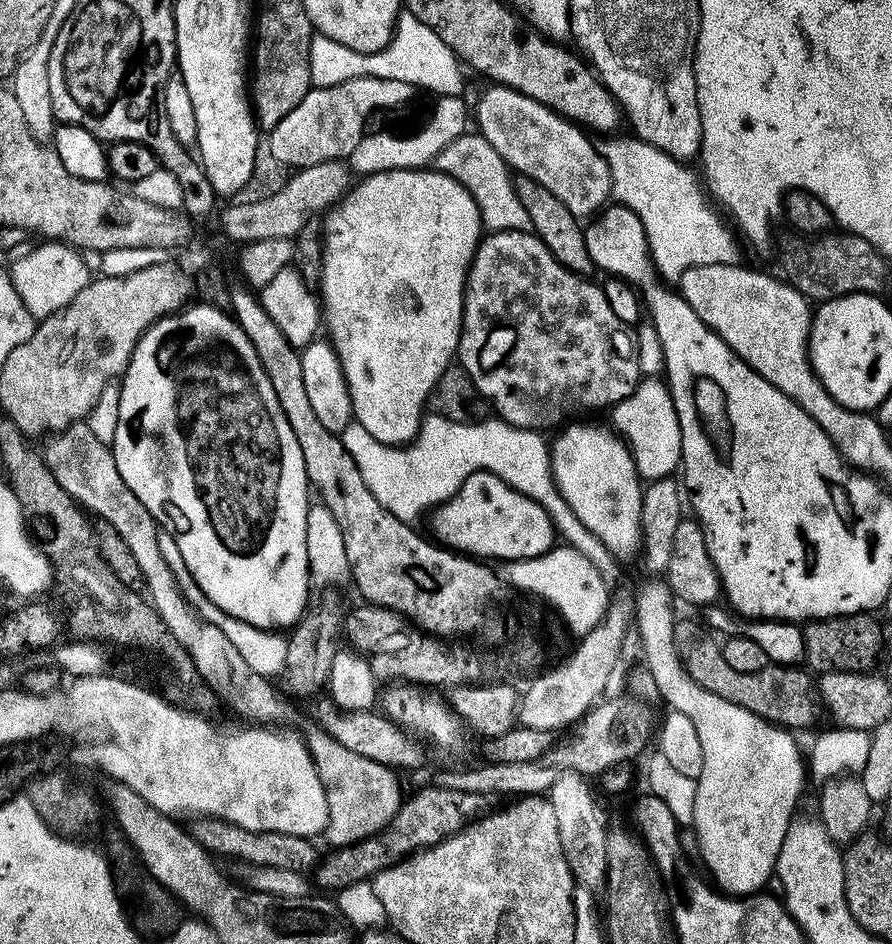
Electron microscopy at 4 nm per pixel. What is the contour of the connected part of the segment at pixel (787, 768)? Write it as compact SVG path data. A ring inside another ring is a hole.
M652 578L649 584L642 585L640 593L634 597L634 632L636 630L640 635L640 644L644 647L642 664L654 676L659 699L665 700L671 711L686 714L686 718L694 722L694 730L698 730L698 738L702 741L704 765L700 779L696 781L697 794L694 795L691 824L700 843L699 859L704 860L708 867L707 875L719 891L737 898L751 896L759 893L763 889L760 887L768 879L773 879L776 859L782 850L786 830L794 819L792 811L795 810L796 803L800 800L800 791L804 788L806 760L802 752L800 756L800 748L792 737L795 735L789 729L758 718L750 714L750 710L734 706L734 702L726 702L726 698L718 698L718 694L710 694L710 690L698 686L698 682L688 677L688 671L680 660L680 653L676 651L678 616L672 613L674 597L666 583L656 580L659 579Z

